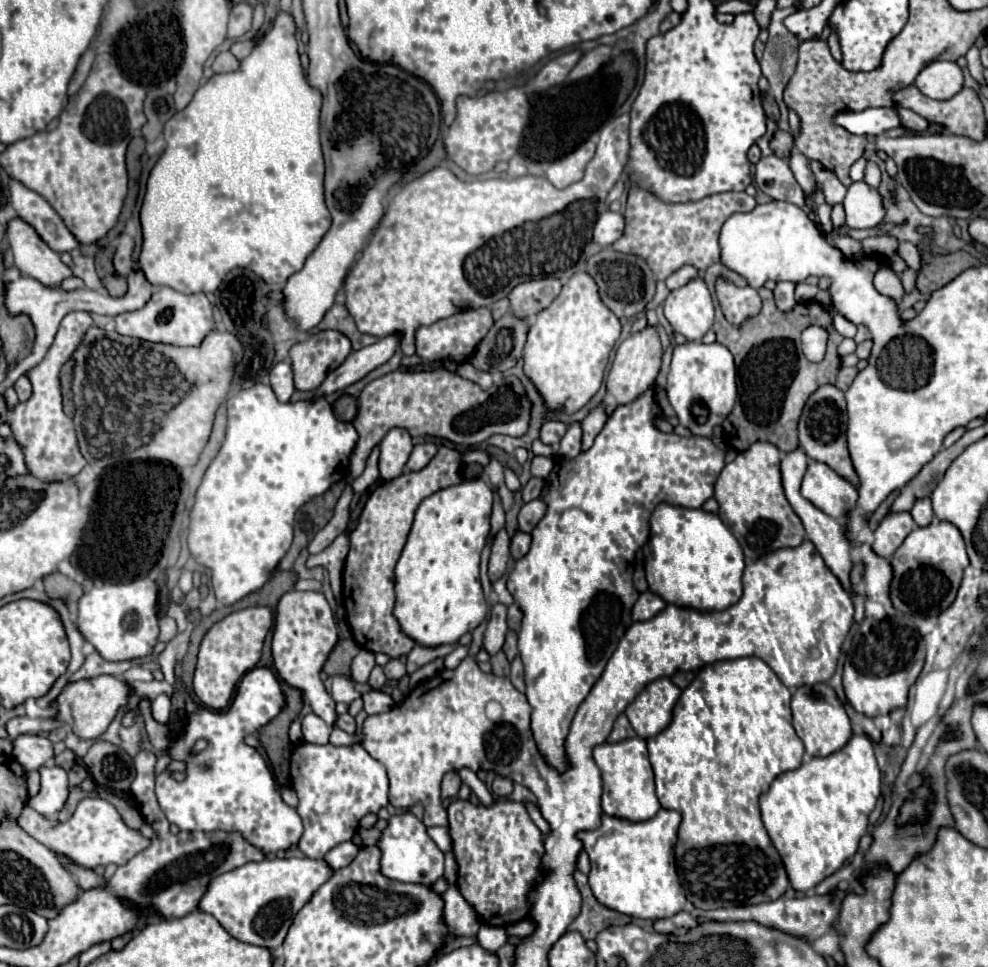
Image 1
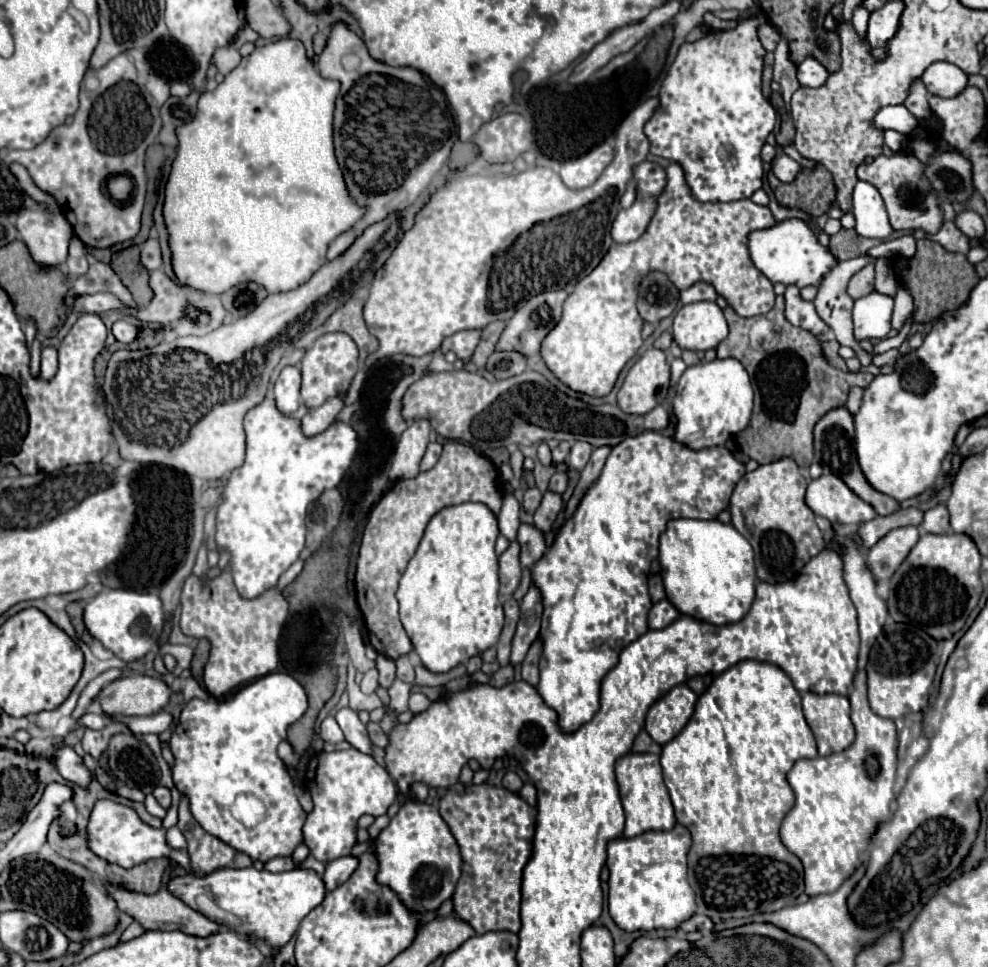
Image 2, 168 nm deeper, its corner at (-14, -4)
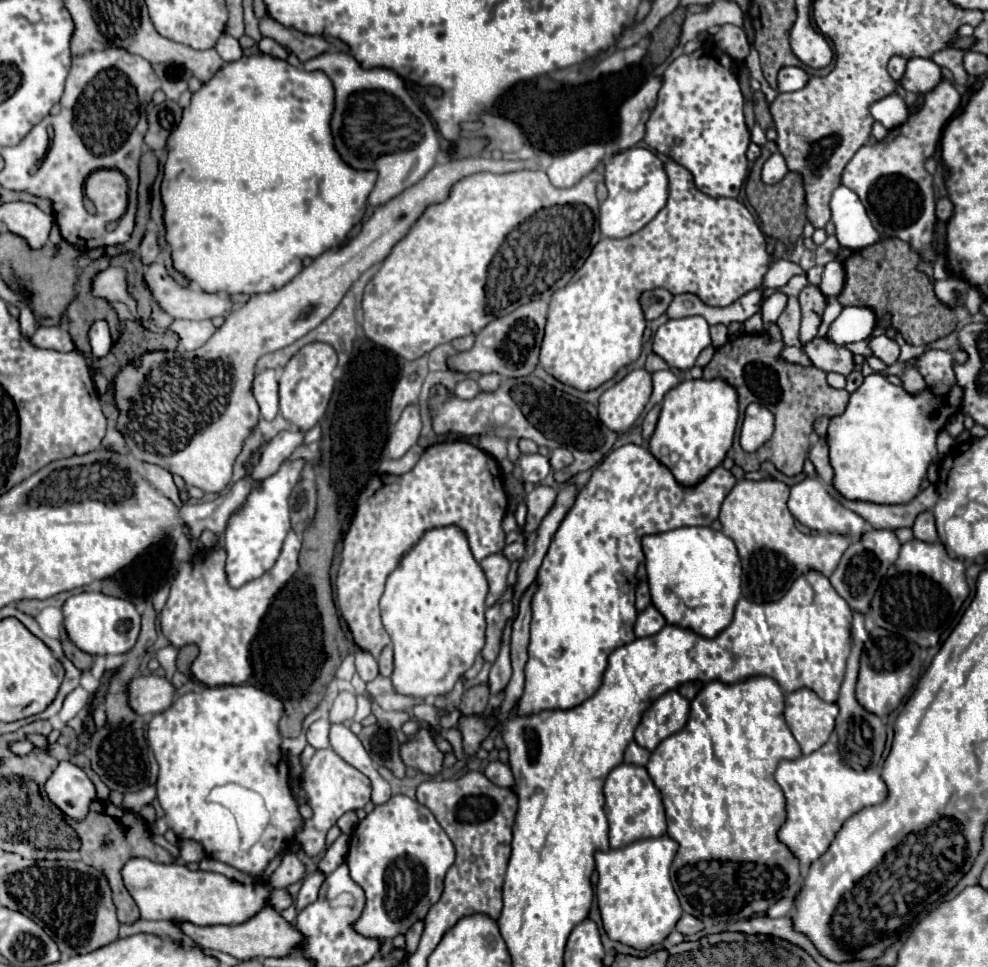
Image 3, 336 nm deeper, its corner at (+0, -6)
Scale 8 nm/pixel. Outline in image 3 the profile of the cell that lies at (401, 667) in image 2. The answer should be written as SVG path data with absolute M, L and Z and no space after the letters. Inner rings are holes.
M386 646L384 652L378 658L380 664L380 674L382 676L390 676L394 672L394 658L392 658L392 646Z

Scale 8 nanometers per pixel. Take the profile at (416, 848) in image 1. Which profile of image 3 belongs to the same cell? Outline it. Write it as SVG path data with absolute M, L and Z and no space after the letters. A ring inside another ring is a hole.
M398 794L392 796L386 804L376 806L374 812L370 812L362 822L358 822L350 840L346 864L350 868L352 880L366 892L364 916L354 924L354 928L364 936L388 940L398 934L404 934L416 920L424 918L428 914L428 908L440 898L444 876L454 864L454 844L426 806Z

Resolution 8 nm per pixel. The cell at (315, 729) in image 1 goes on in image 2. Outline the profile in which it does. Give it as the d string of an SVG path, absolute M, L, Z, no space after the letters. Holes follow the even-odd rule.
M332 714L322 720L320 736L322 736L324 742L332 742L332 744L338 744L338 742L344 740L344 734L342 734L342 730L340 730L340 726L338 726L338 722Z

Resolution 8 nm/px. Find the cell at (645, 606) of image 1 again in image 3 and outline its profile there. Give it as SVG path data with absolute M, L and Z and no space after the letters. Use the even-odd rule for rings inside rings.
M650 604L646 610L642 610L642 612L638 614L638 620L636 620L636 628L634 628L634 632L636 632L638 638L652 636L652 634L660 632L660 628L664 628L664 624L666 624L664 616L662 616L662 614Z

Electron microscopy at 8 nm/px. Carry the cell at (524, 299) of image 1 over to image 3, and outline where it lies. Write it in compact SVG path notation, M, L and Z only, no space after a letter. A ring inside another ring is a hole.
M532 300L528 304L518 306L514 312L492 320L480 334L476 334L472 350L448 358L448 366L460 372L498 372L502 378L532 374L532 370L538 364L538 352L546 324L546 310L548 302Z

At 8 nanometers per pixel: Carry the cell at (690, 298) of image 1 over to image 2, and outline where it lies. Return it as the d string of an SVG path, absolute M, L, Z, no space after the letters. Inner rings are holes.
M694 302L678 310L672 338L682 350L706 352L716 348L728 334L728 324L716 302Z

